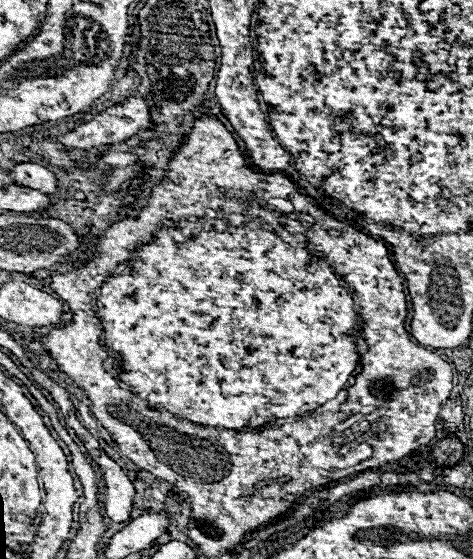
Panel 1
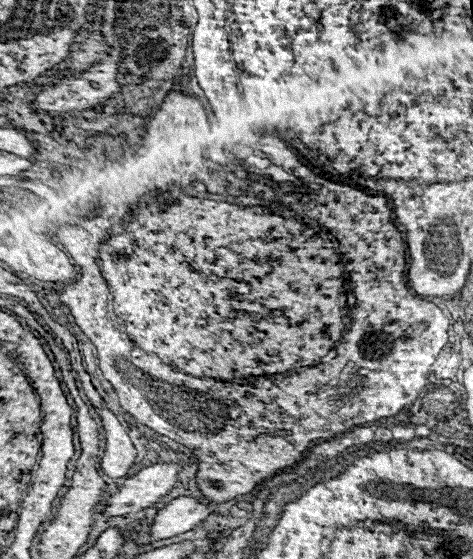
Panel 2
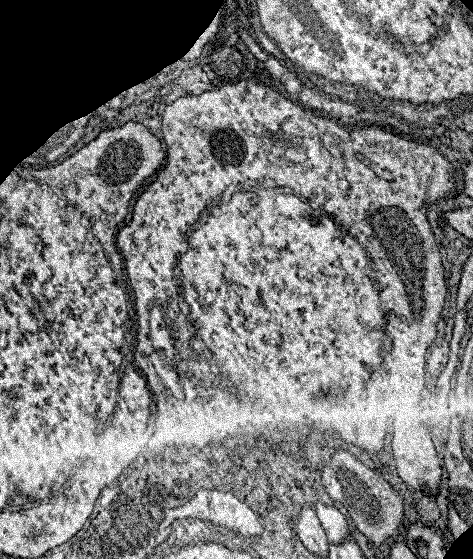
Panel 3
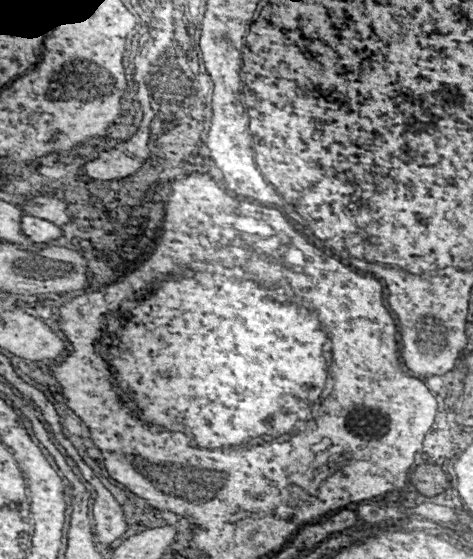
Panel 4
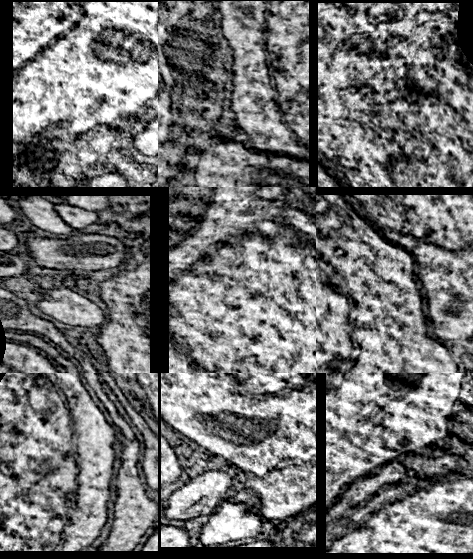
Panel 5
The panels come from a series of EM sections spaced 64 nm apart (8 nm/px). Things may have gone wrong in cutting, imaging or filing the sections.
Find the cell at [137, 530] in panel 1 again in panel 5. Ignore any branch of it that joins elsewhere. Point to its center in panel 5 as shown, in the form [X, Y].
[200, 496]

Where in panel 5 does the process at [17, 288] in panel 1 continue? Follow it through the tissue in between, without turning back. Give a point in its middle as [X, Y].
[66, 305]

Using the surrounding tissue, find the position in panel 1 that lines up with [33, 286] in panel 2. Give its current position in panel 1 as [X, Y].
[23, 337]

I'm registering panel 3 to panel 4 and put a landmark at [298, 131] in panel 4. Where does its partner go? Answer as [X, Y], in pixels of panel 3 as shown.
[64, 395]

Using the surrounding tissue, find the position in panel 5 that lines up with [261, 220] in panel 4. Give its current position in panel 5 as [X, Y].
[290, 170]

